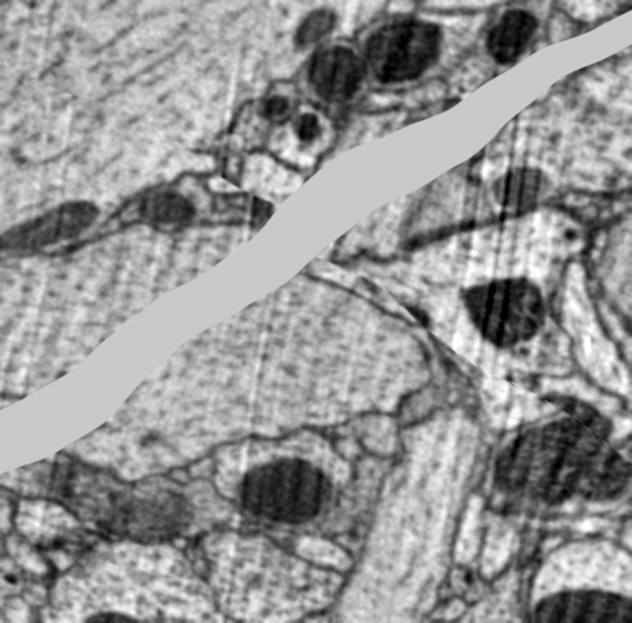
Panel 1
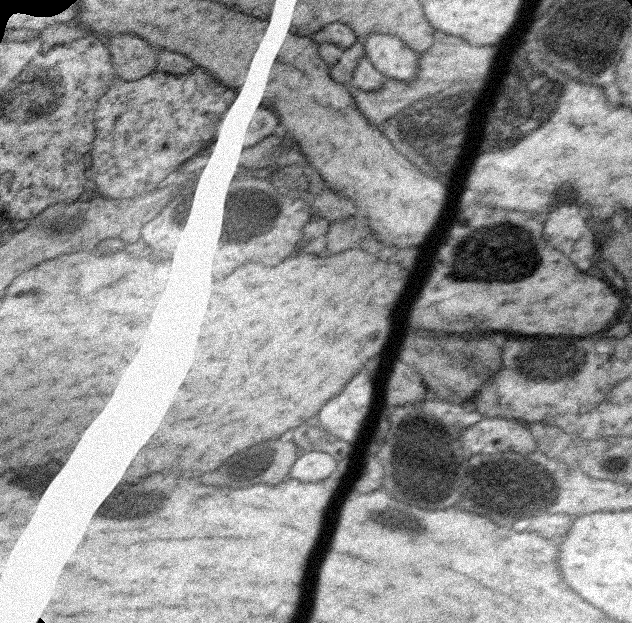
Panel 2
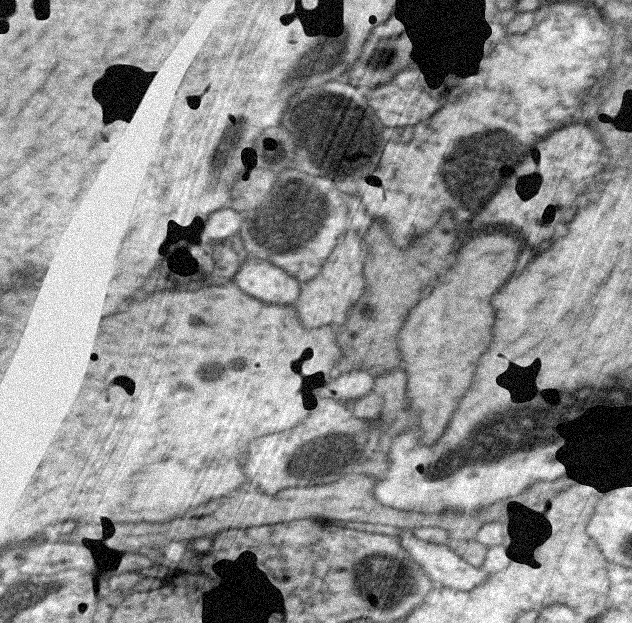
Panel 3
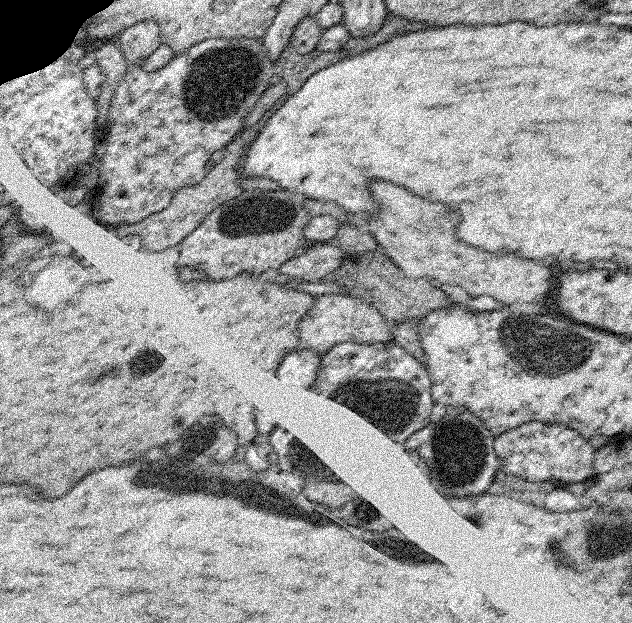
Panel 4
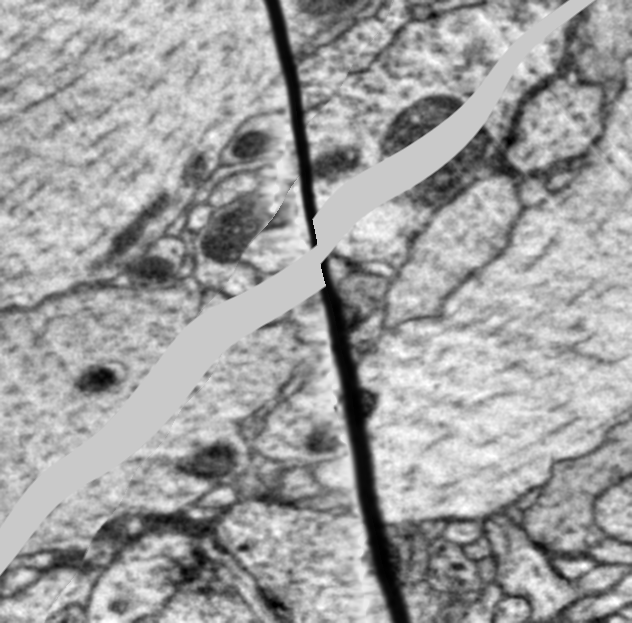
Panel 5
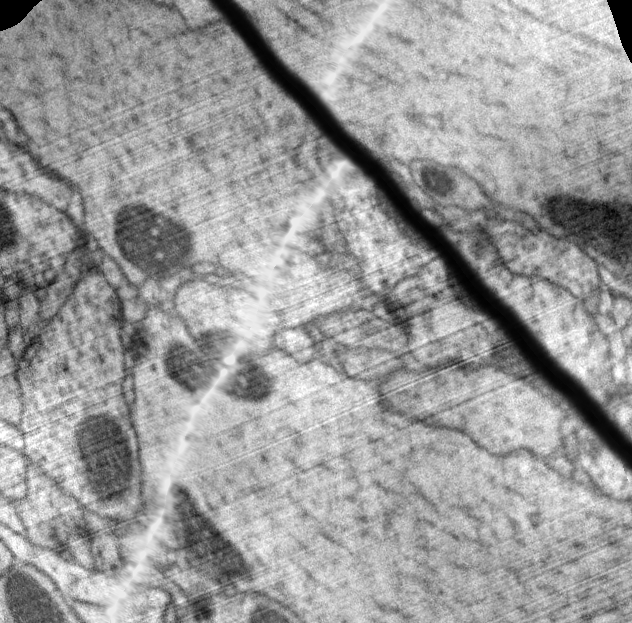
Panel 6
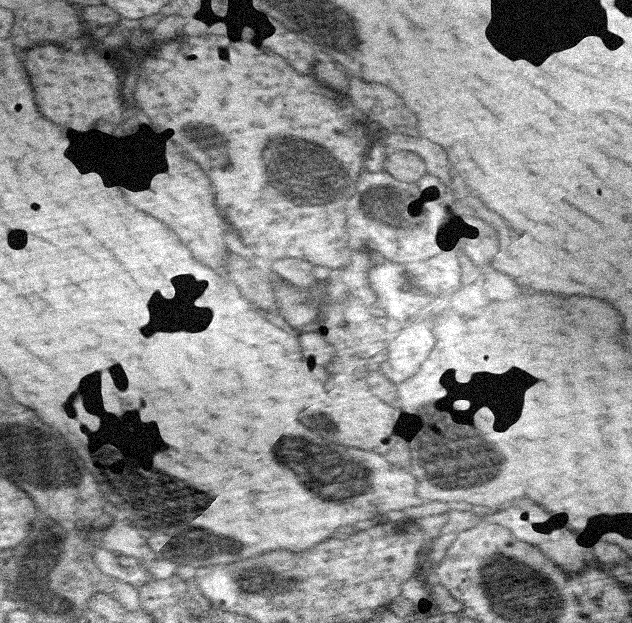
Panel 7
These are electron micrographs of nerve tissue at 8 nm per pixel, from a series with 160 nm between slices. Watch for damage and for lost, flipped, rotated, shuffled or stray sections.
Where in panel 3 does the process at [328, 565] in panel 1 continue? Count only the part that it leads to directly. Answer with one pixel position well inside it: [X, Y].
[440, 562]

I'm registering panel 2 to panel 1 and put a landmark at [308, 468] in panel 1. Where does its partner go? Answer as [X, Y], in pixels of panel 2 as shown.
[264, 221]

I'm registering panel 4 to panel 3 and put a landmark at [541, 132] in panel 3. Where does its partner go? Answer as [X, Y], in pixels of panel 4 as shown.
[623, 336]

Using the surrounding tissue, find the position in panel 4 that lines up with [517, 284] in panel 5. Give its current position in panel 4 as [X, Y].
[511, 213]

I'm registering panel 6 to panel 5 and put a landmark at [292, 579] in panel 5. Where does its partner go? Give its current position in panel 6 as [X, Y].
[58, 366]

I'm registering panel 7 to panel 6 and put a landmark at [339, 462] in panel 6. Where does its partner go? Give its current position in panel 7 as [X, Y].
[186, 355]

